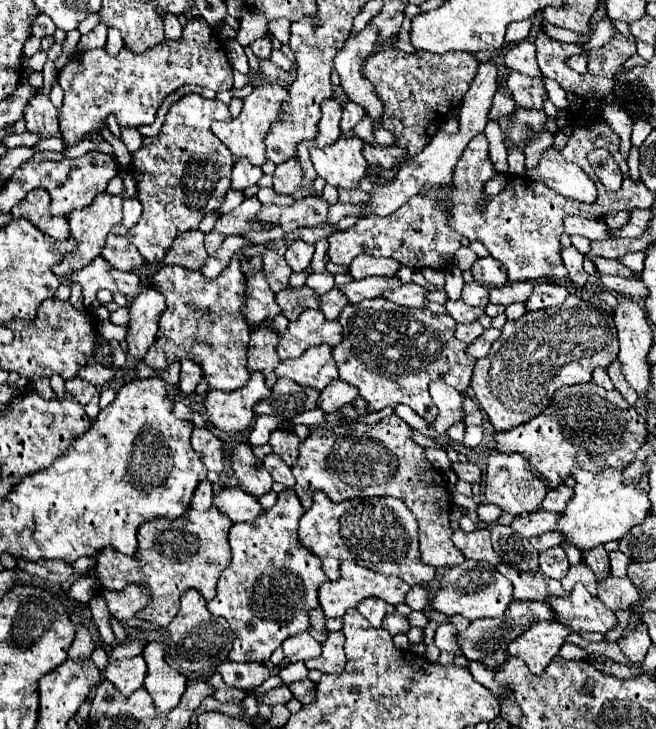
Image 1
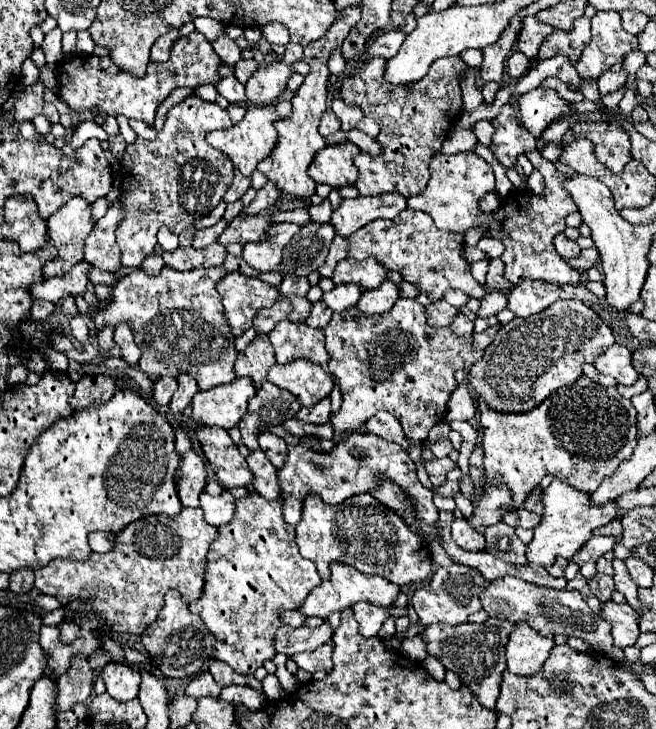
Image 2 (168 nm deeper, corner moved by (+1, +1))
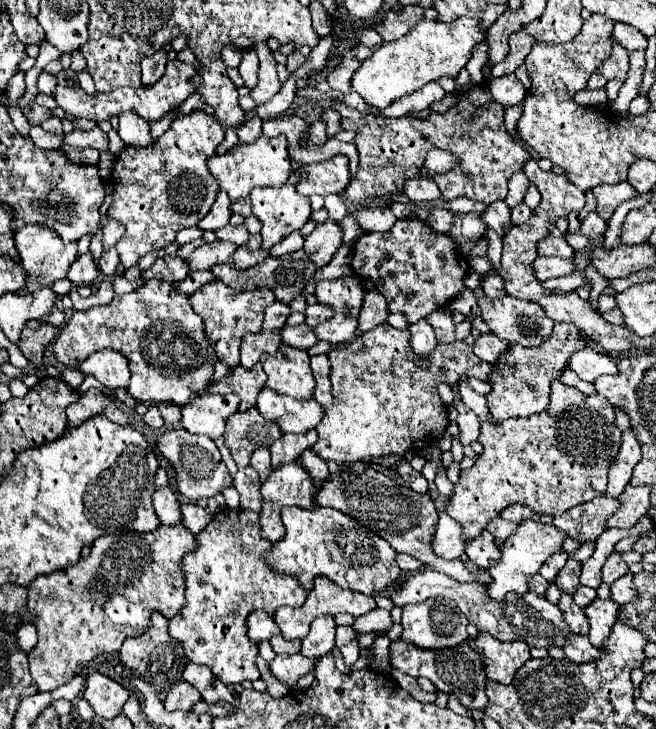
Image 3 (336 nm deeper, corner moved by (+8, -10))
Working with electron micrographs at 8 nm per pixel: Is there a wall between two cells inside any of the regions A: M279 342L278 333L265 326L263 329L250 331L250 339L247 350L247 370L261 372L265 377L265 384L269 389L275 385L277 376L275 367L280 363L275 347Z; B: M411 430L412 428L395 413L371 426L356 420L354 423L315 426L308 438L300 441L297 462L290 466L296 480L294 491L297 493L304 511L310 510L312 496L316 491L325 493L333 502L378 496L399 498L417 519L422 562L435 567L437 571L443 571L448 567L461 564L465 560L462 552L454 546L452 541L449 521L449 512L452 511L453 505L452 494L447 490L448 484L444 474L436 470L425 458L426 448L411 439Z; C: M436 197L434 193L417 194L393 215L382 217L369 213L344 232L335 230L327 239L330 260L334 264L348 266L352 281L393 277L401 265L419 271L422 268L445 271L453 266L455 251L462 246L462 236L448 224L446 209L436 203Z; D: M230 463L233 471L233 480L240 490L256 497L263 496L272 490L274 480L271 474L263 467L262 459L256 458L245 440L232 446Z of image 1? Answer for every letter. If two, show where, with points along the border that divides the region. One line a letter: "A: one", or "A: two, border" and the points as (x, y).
A: one
B: one
C: two, border (401, 264), (394, 257), (359, 253), (348, 266)
D: one

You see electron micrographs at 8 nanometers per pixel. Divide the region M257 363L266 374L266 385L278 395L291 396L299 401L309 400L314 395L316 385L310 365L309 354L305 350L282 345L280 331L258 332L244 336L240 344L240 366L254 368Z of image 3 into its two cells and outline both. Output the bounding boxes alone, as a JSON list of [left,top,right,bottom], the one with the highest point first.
[[240,331,282,368],[260,345,316,401]]

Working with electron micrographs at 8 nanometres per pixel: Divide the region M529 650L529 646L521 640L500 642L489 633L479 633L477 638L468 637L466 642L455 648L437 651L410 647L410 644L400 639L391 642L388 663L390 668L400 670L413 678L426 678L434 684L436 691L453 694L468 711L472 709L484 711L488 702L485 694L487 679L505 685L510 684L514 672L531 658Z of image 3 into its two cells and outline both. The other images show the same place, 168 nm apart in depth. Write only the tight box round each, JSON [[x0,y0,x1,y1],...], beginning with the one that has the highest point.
[[467,633,531,684],[388,639,488,711]]

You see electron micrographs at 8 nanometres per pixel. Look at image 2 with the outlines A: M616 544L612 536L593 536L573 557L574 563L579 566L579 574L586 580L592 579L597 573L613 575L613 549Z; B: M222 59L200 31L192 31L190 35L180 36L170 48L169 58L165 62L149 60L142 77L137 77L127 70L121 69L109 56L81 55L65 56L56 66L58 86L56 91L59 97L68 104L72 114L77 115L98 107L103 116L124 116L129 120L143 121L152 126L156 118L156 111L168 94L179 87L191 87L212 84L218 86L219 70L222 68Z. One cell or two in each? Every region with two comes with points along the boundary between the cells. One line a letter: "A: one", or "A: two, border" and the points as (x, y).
A: two, border (612, 551), (607, 550), (597, 559), (595, 562), (597, 572)
B: one

